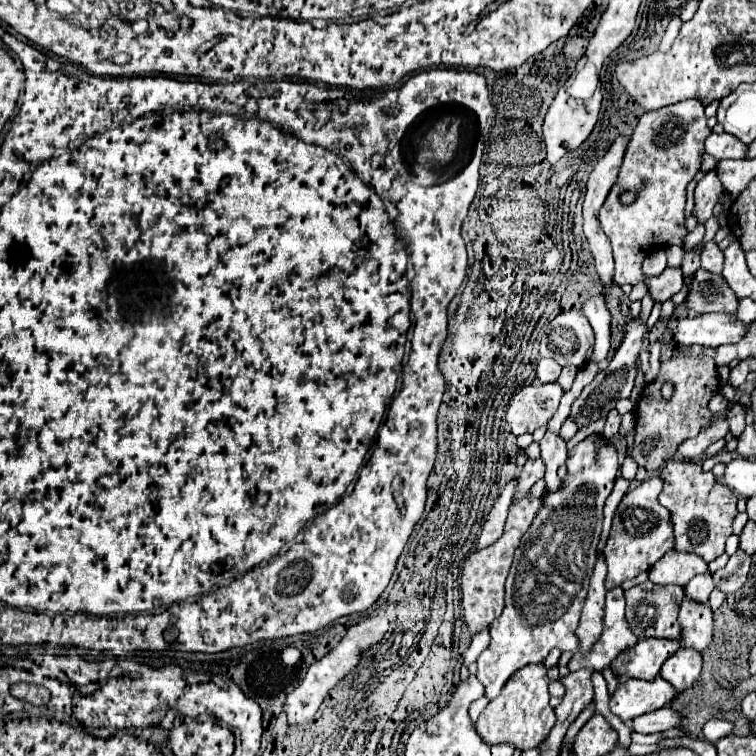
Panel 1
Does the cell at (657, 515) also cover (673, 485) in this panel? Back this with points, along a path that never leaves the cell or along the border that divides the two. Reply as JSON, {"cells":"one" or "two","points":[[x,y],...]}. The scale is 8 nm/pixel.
{"cells":"two","points":[[659,472],[664,486],[658,499],[671,513],[675,537],[674,550]]}

